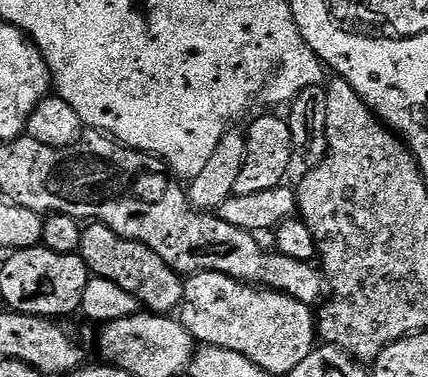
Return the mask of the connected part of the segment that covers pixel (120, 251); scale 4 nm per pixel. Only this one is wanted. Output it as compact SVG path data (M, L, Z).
M89 223L84 228L79 256L86 262L92 276L101 276L126 290L137 305L149 312L172 314L179 309L184 299L184 280L181 273L175 272L154 250L150 250L142 242L127 240L110 230L104 224Z

